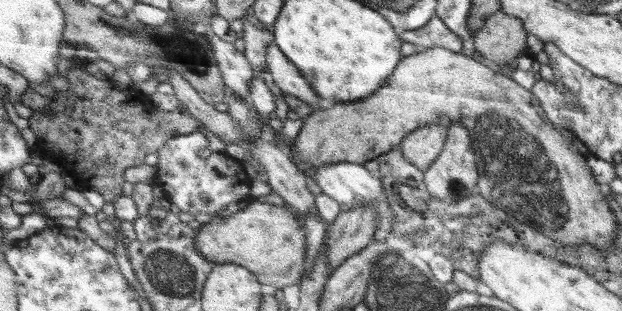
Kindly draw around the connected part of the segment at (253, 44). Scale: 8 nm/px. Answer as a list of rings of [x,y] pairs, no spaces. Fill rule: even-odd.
[[[243,19],[245,48],[242,53],[251,64],[255,76],[263,78],[261,70],[263,70],[266,63],[268,46],[274,42],[274,34],[270,31],[259,29],[247,19]]]

